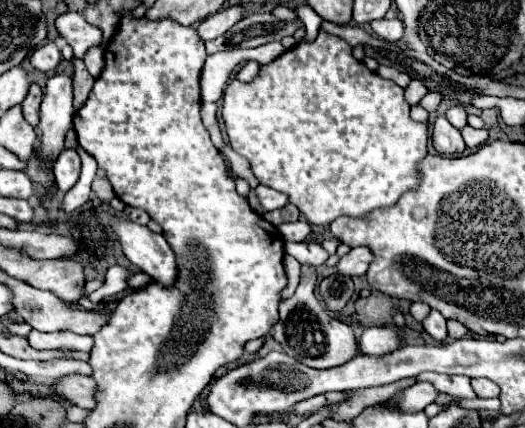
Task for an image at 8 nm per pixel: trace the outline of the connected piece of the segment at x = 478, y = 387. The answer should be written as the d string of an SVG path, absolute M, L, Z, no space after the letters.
M475 378L475 380L471 380L471 386L479 394L479 398L497 398L499 396L499 386L491 380Z

